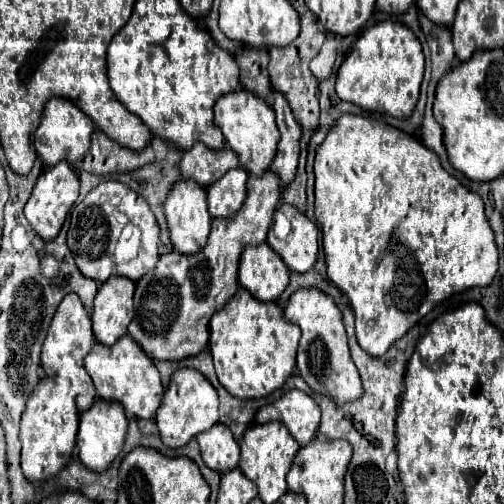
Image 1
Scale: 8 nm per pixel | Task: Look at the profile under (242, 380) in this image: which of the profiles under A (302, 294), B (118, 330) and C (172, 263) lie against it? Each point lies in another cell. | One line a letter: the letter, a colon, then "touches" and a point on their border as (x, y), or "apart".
A: touches (299, 339)
B: apart
C: touches (215, 313)

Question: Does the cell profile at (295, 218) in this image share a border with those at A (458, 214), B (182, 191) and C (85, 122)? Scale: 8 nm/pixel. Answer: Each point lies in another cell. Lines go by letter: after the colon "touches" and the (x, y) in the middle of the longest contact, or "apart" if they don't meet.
A: touches (319, 230)
B: apart
C: apart

